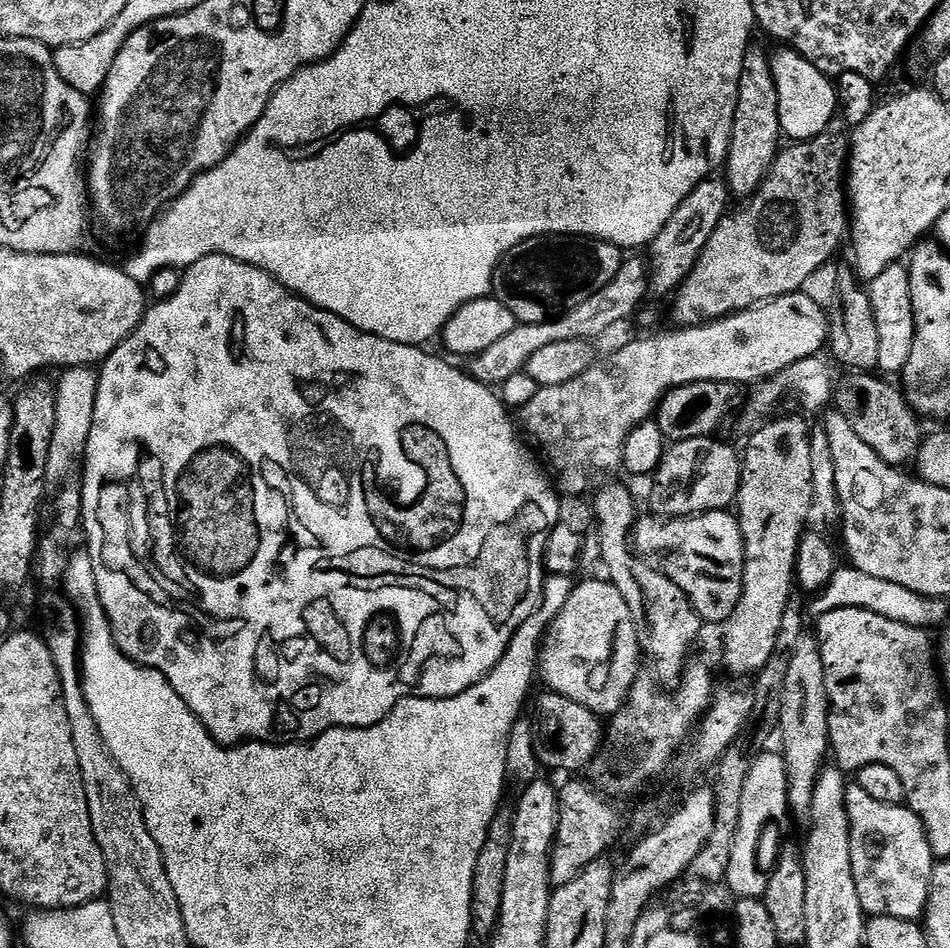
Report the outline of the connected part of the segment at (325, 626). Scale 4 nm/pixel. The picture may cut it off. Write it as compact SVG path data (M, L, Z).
M207 256L194 262L194 266L183 269L176 293L168 299L157 299L152 305L145 311L139 326L132 331L132 336L123 340L99 369L100 385L94 406L94 426L90 426L90 438L82 457L84 484L79 485L82 532L88 535L86 555L92 559L100 601L108 615L116 644L124 651L124 655L143 668L156 668L161 672L170 686L174 686L182 702L186 702L186 706L190 706L190 710L204 723L208 733L225 746L239 746L245 742L306 744L331 728L369 728L371 724L386 718L399 700L406 700L409 696L445 700L470 690L470 686L488 676L506 654L508 644L522 622L526 622L526 618L536 612L544 599L544 547L552 527L562 520L561 497L553 481L544 477L545 469L541 461L536 461L528 453L529 445L518 435L513 417L512 420L508 417L503 402L492 393L495 391L489 385L478 382L462 368L451 368L446 361L424 352L428 350L423 347L390 342L386 338L358 330L342 318L315 308L309 300L301 300L289 288L266 274L266 270L243 264L229 256Z

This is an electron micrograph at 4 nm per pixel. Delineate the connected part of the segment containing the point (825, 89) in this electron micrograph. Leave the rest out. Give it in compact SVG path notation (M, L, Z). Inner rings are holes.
M780 50L777 56L771 57L771 61L772 77L778 86L781 133L789 141L799 142L829 131L833 127L832 119L838 116L835 83L794 50Z

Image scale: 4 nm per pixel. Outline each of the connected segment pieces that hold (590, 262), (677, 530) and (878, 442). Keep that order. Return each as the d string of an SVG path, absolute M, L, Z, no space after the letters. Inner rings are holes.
M535 236L526 242L518 242L518 246L498 262L492 276L492 292L519 323L555 320L568 309L586 302L596 289L606 286L621 263L621 253L615 247L601 246L588 238Z
M731 511L703 512L697 516L677 516L665 518L655 514L641 515L634 529L634 551L642 560L660 569L660 572L678 590L686 594L702 621L723 625L724 621L734 614L734 606L738 606L738 598L742 592L742 574L744 573L744 539L740 522Z
M852 378L844 385L842 383L835 389L834 408L841 412L850 422L854 434L874 450L874 454L882 457L887 464L904 466L904 463L915 461L916 452L920 449L922 431L921 421L908 397L902 391L899 392L892 384L884 380L872 381L872 378ZM917 420L917 421L916 421Z

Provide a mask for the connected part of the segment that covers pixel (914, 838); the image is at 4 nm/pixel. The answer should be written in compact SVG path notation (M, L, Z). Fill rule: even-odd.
M854 782L849 783L845 787L844 793L846 794L846 810L850 818L850 862L854 866L854 886L858 886L858 898L862 902L865 913L869 917L889 916L890 918L919 921L923 917L924 908L928 905L928 887L932 881L932 870L934 867L934 857L922 822L906 806L878 802L874 798L870 798L870 794L866 794L866 790L862 790L862 786L858 786Z

